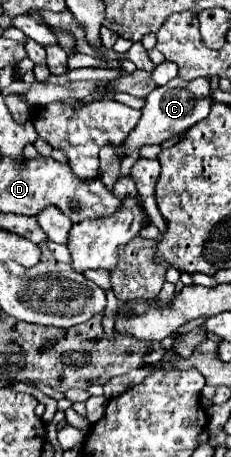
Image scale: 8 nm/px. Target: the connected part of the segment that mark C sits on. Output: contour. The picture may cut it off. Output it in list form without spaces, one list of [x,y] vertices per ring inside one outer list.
[[[174,77],[164,87],[156,87],[146,97],[146,107],[142,109],[140,123],[136,125],[136,129],[128,135],[128,139],[122,145],[124,153],[130,153],[142,145],[160,145],[172,135],[188,131],[192,125],[208,117],[210,107],[212,107],[212,97],[210,97],[210,83],[206,77],[200,77],[194,81],[184,81],[180,77]]]

